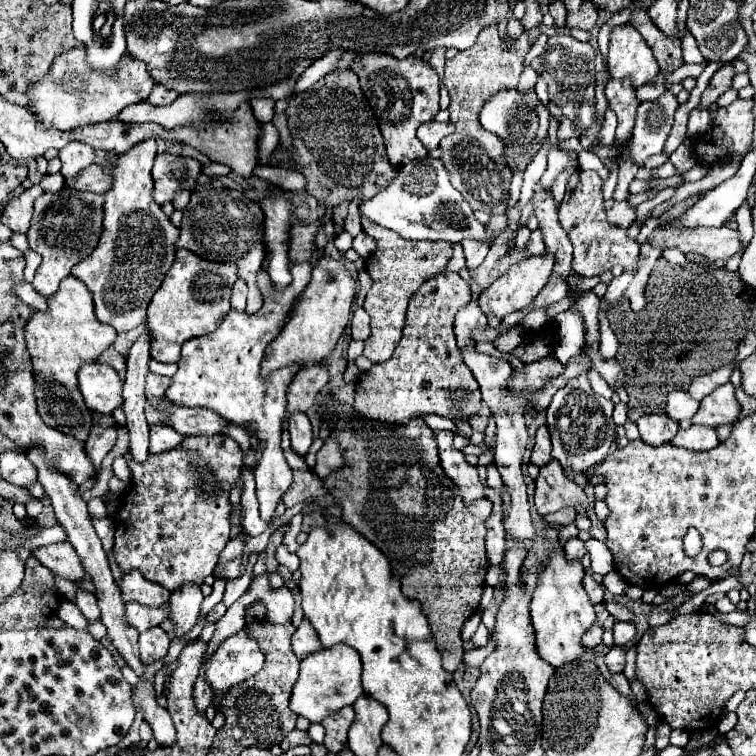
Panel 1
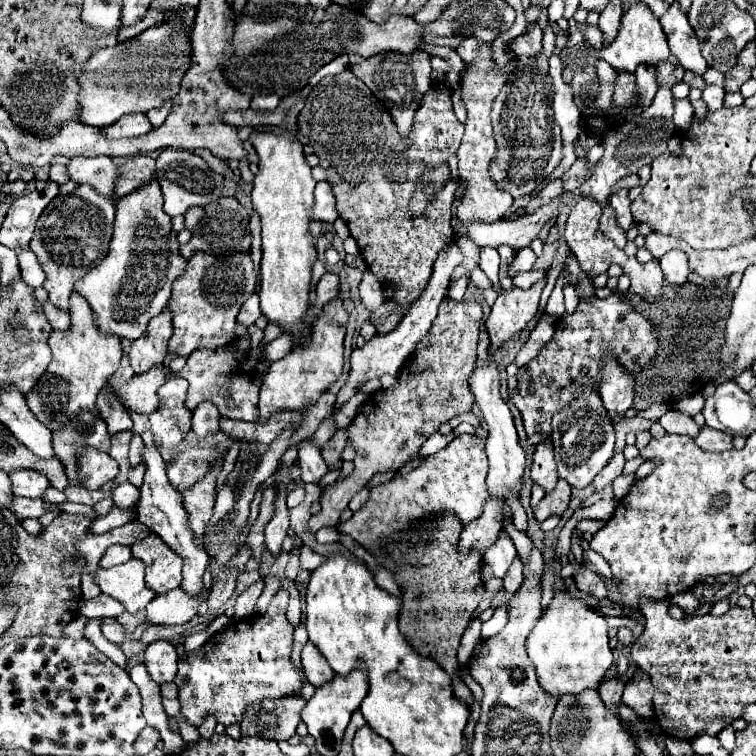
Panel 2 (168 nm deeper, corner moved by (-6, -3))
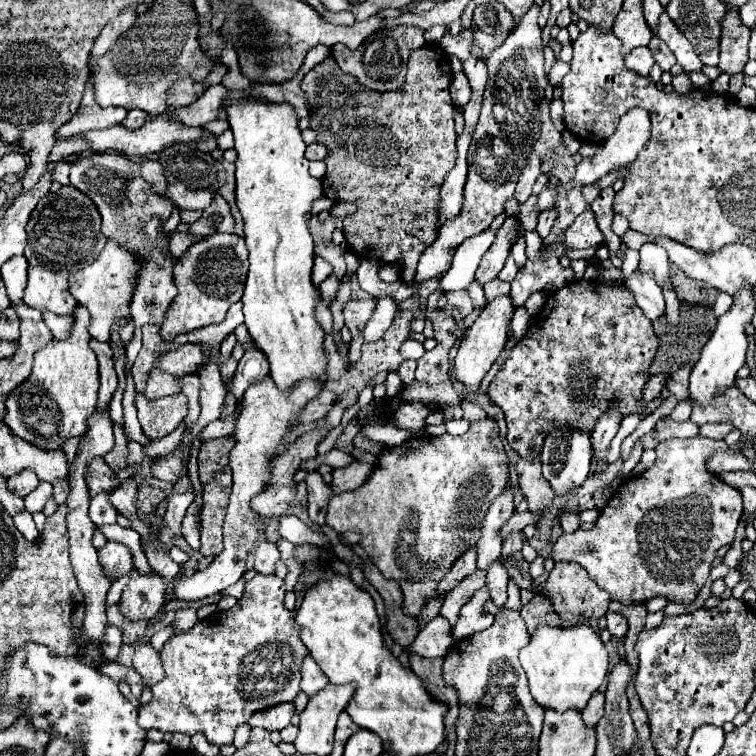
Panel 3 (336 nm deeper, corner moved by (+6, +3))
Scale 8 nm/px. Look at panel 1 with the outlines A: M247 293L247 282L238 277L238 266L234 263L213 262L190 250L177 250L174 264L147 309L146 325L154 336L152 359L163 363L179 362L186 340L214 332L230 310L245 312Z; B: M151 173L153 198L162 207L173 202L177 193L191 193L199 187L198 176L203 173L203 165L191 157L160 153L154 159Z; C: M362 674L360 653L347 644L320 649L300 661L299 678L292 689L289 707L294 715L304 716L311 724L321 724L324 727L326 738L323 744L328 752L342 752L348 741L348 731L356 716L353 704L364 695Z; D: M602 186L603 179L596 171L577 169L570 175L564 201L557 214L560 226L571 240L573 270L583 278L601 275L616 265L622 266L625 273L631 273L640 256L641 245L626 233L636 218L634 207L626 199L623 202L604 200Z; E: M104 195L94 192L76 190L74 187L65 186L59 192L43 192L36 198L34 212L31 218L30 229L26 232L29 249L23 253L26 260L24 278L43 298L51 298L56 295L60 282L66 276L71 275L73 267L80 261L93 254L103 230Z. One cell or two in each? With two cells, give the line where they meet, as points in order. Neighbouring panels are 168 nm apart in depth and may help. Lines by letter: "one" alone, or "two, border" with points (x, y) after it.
A: two, border (238, 277), (231, 287), (231, 309)
B: one
C: two, border (352, 705), (346, 705), (332, 712), (321, 724)
D: two, border (605, 200), (603, 206), (606, 220), (611, 225), (625, 229)
E: two, border (29, 249), (33, 249), (41, 257), (41, 262), (36, 268), (32, 282)

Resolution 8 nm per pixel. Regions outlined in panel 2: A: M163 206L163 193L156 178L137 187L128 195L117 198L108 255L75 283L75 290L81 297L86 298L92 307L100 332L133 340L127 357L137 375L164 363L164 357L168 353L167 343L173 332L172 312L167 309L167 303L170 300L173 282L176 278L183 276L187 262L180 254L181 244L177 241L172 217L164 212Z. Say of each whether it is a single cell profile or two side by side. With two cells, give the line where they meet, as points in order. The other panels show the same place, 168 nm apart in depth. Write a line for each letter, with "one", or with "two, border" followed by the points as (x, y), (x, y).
A: two, border (166, 308), (158, 313), (146, 325), (144, 332), (133, 340)

